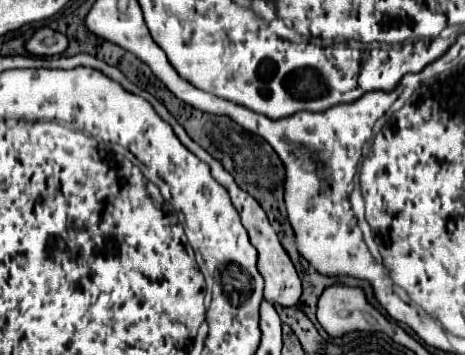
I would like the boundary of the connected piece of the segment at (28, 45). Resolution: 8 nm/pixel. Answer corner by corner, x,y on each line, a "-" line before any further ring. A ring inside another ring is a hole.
39,29
33,33
31,39
25,41
25,51
37,57
59,55
67,49
67,37
53,29

